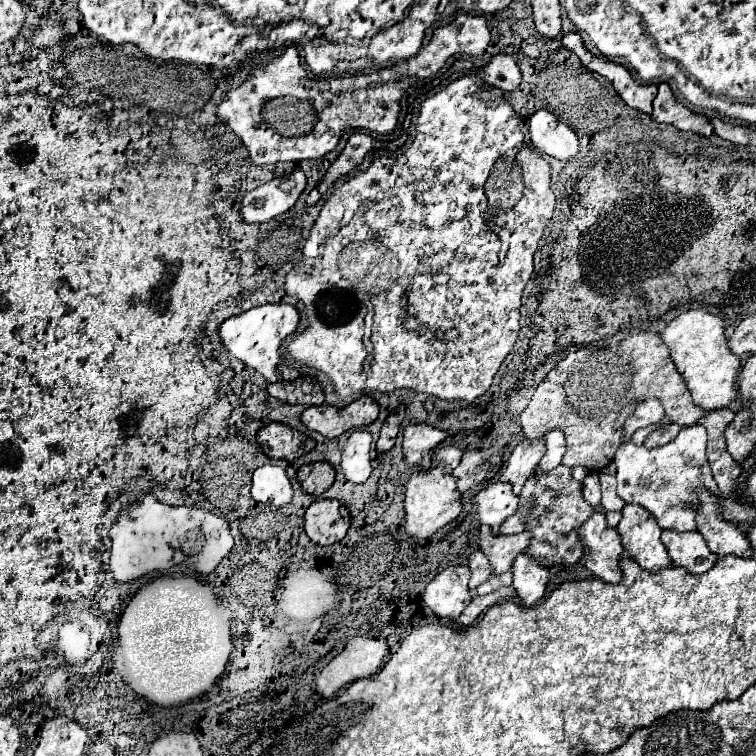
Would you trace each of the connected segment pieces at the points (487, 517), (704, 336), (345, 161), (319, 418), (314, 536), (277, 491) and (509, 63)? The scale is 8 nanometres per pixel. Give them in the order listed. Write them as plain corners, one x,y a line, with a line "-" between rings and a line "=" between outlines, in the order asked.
493,482
475,496
477,512
481,524
487,524
495,534
507,516
511,516
519,504
517,494
513,494
511,484
=
687,310
677,316
659,336
669,346
671,358
687,380
689,392
697,406
705,410
717,410
737,400
737,374
741,370
741,358
727,350
725,320
721,316
705,310
=
353,132
347,140
347,146
345,150
341,152
341,156
331,164
331,168
327,170
325,178
319,182
319,186
307,196
307,204
317,204
321,200
321,196
345,174
349,174
353,168
357,168
365,154
371,152
371,150
377,150
381,148
381,142
371,138
369,134
363,134
363,132
=
361,396
349,406
335,408
335,406
309,406
301,420
309,430
315,430
327,438
335,438
345,430
367,426
375,422
379,416
379,404
373,396
=
317,498
307,508
305,532
315,544
327,546
343,540
349,526
351,526
349,510
337,500
=
267,464
255,470
253,474
253,486
251,486
251,494
255,488
255,500
265,504
265,498
271,498
271,504
275,506
285,506
291,502
293,498
293,486
285,474
285,470
281,466
275,464
=
499,54
481,70
481,80
489,86
511,92
517,90
521,84
521,70
511,56

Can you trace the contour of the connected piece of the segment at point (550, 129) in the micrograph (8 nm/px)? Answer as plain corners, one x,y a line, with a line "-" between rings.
537,110
529,118
529,138
539,152
559,160
571,160
581,146
575,130
549,110

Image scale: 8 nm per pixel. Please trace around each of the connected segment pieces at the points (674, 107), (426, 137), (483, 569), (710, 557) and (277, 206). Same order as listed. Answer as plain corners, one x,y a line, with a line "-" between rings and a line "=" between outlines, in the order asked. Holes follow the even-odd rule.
665,82
659,84
659,94
653,102
653,114
651,116
653,116
653,120
671,124
679,130
691,130
691,132
697,132
701,136
713,134
709,118
703,114
695,114
693,110
689,110
687,106
677,102
669,84
665,84
=
469,76
451,82
445,90
441,90
433,98
427,98
421,104
417,136
401,156
397,156
395,160
375,158
365,172
349,178
319,212
319,218
315,220
311,234
303,246
303,258
285,280
285,290
291,296
303,300
309,326
289,344
291,358
295,358
299,364
307,364
325,372
331,378
335,392
342,401
354,393
391,392
409,388
415,392
435,394
437,398
445,400
473,402
489,390
501,362
507,358
517,342
521,330
521,292
531,278
533,254
547,222
551,220
553,208
555,194
551,190
551,166
537,150
525,144
525,136
521,132
521,118
515,114
505,96
501,92
493,92
491,88
475,84
-
495,174
501,174
501,182
497,182
497,186
487,184
489,178
=
477,550
469,556
469,568
471,568
471,580
469,580
471,590
475,590
481,582
485,582
493,574
491,564
489,564
487,556
481,550
=
663,532
663,544
673,560
673,566
683,566
693,574
703,574
713,568
719,560
709,548
699,532
=
295,170
287,178
275,178
245,194
241,204
241,216
245,222
267,222
281,216
295,206
301,192
307,186
307,178
301,170

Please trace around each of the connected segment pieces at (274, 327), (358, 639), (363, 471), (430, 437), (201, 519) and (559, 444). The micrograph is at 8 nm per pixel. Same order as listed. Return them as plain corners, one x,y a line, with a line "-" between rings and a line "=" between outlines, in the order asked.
265,304
265,306
257,306
251,308
239,316
233,316
229,320
225,320
219,326
219,336
223,338
227,350
241,360
243,364
247,364
249,368
257,370
259,374
263,374
269,382
277,382
277,380
297,380
301,376
301,372
293,366
289,366
287,362
283,362
281,358
281,342
293,334
299,326
299,310
295,306
289,304
=
355,636
349,638
347,646
335,656
317,678
317,692
321,696
335,696
355,680
377,674
385,660
391,658
391,648
381,638
=
357,430
347,438
345,448
343,448
341,468
349,482
363,484
371,476
373,466
371,466
369,450
371,450
371,434
369,432
=
411,424
403,432
403,460
409,466
427,470
431,466
431,450
447,438
447,432
429,424
=
143,494
141,502
125,510
111,528
111,572
115,580
131,582
147,572
171,568
175,552
183,548
183,536
187,536
187,532
199,532
207,520
211,520
211,512
207,510
195,506
167,506
155,496
=
551,430
545,434
545,444
547,450
539,462
539,470
541,472
549,472
553,468
557,468
561,464
561,458
565,454
565,438
561,430

